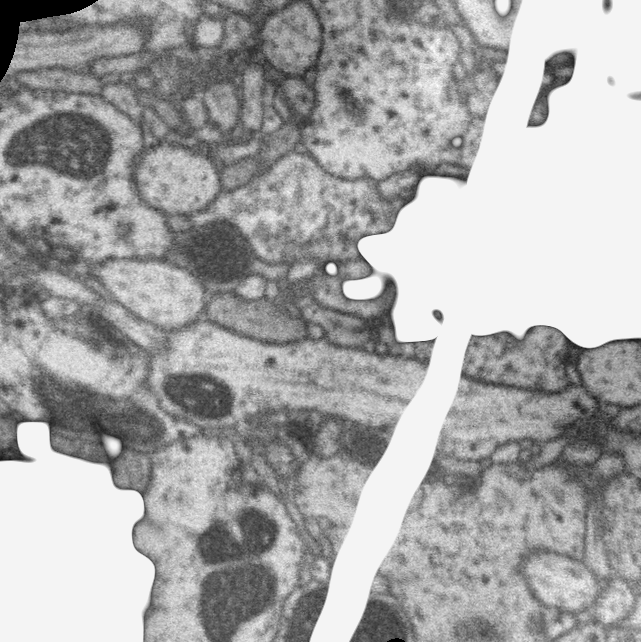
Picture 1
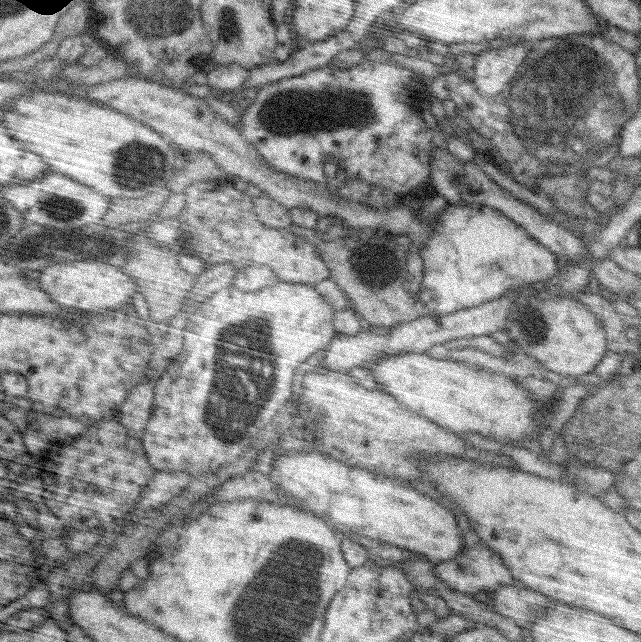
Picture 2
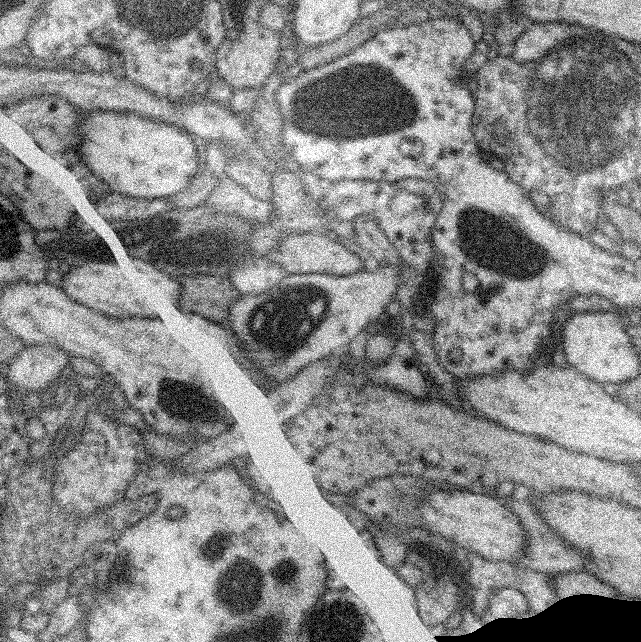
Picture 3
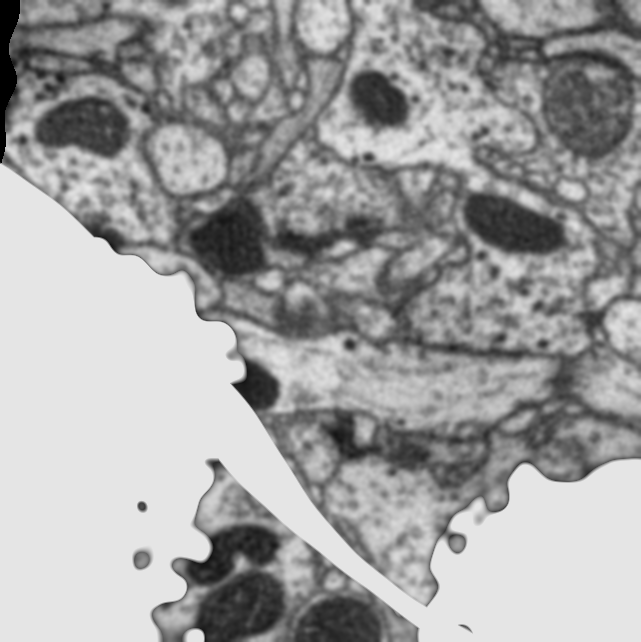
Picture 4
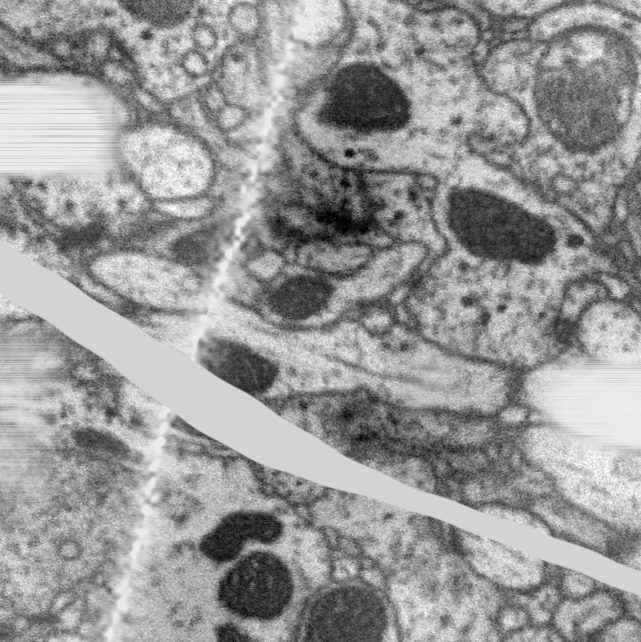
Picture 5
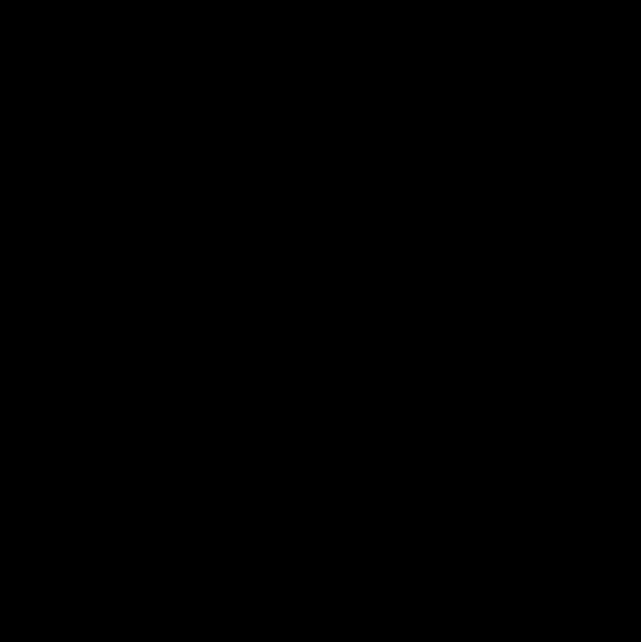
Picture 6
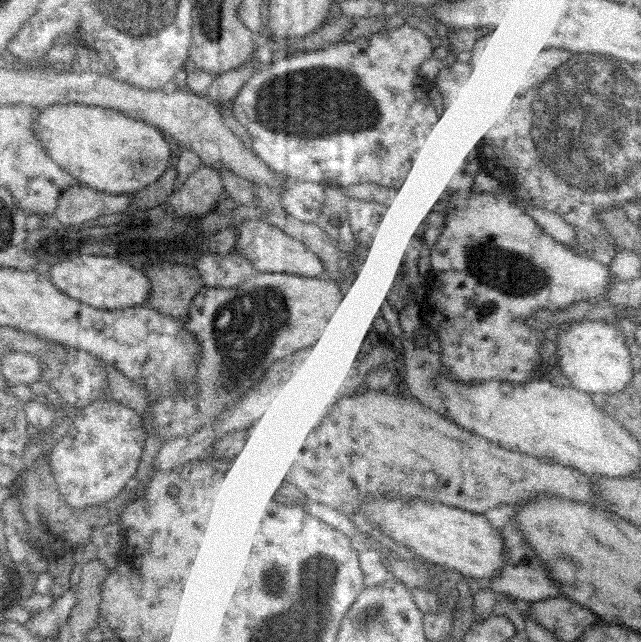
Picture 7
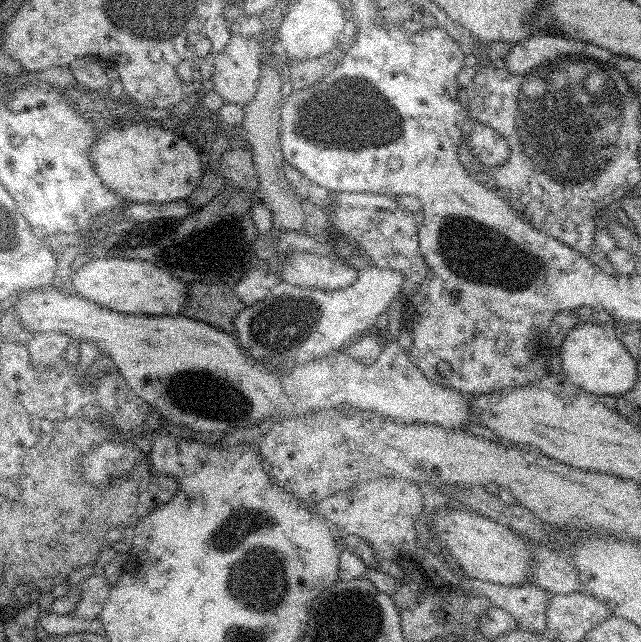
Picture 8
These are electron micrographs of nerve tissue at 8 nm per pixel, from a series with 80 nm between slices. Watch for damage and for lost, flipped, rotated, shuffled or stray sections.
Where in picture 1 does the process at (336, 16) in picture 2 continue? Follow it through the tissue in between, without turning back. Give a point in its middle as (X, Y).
(292, 39)

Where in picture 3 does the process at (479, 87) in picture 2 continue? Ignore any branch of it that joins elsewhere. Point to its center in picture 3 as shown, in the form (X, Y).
(536, 42)

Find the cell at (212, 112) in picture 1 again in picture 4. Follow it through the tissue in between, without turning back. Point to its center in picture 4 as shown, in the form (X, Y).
(253, 75)

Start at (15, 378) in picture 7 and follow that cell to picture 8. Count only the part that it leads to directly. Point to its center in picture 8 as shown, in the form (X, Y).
(46, 349)

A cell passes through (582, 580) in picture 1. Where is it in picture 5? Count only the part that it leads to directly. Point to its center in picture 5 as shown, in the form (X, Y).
(505, 557)

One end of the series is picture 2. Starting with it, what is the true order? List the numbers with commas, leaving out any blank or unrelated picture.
2, 7, 3, 8, 5, 4, 1

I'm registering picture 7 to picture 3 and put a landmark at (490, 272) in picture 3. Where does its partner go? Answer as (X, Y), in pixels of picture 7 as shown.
(492, 292)

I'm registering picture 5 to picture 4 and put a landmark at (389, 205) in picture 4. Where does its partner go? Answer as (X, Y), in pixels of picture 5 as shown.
(379, 204)

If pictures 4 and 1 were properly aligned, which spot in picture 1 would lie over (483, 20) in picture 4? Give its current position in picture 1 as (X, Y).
(453, 26)

